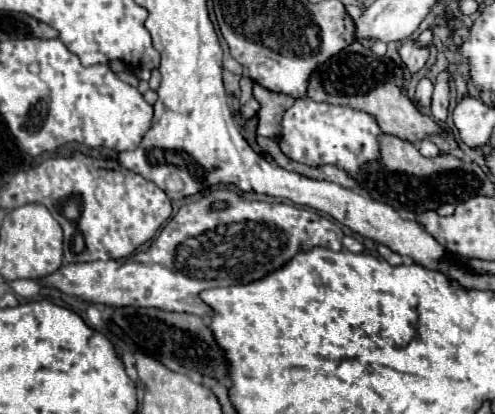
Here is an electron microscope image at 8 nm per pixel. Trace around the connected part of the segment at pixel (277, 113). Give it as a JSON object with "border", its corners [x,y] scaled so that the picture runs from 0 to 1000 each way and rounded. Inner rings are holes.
{"border":[[[519,203],[511,213],[511,227],[527,251],[521,268],[519,324],[539,329],[539,333],[560,333],[568,324],[568,280],[592,251],[592,237],[576,227],[543,222]]]}

